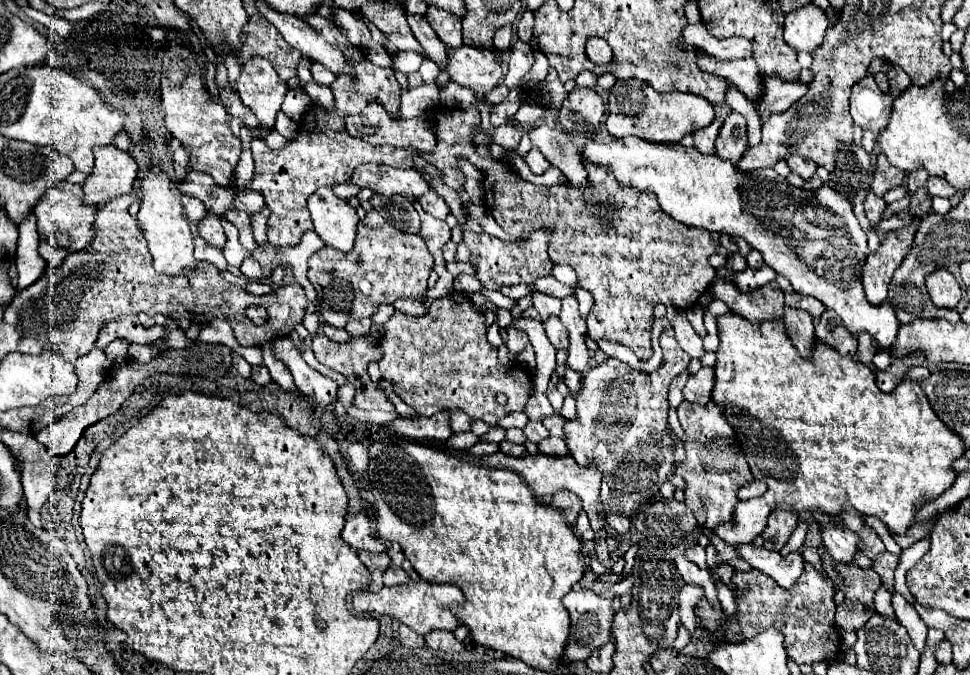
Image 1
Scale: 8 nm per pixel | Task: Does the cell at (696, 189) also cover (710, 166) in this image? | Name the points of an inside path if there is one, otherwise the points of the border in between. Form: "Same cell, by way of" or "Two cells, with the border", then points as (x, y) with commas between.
Same cell, by way of (704, 179)

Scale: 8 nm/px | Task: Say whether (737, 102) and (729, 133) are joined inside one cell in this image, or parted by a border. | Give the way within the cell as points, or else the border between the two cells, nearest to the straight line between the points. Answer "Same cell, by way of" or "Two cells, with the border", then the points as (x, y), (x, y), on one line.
Two cells, with the border (733, 112), (739, 113), (740, 116), (743, 116), (746, 119), (749, 147)

